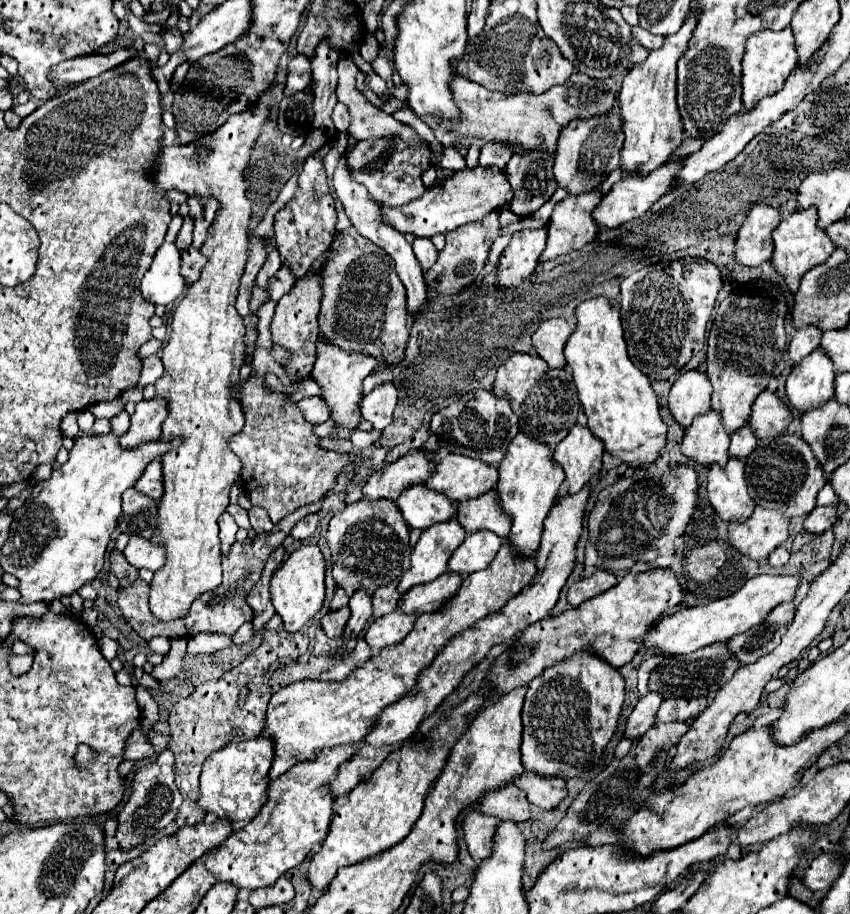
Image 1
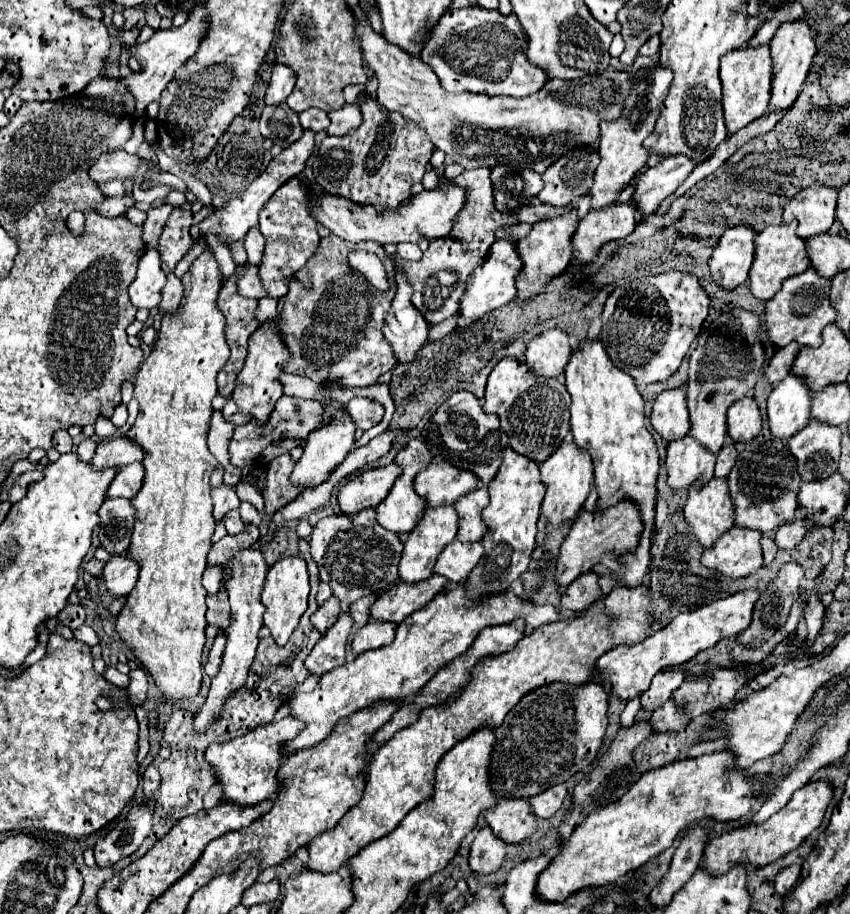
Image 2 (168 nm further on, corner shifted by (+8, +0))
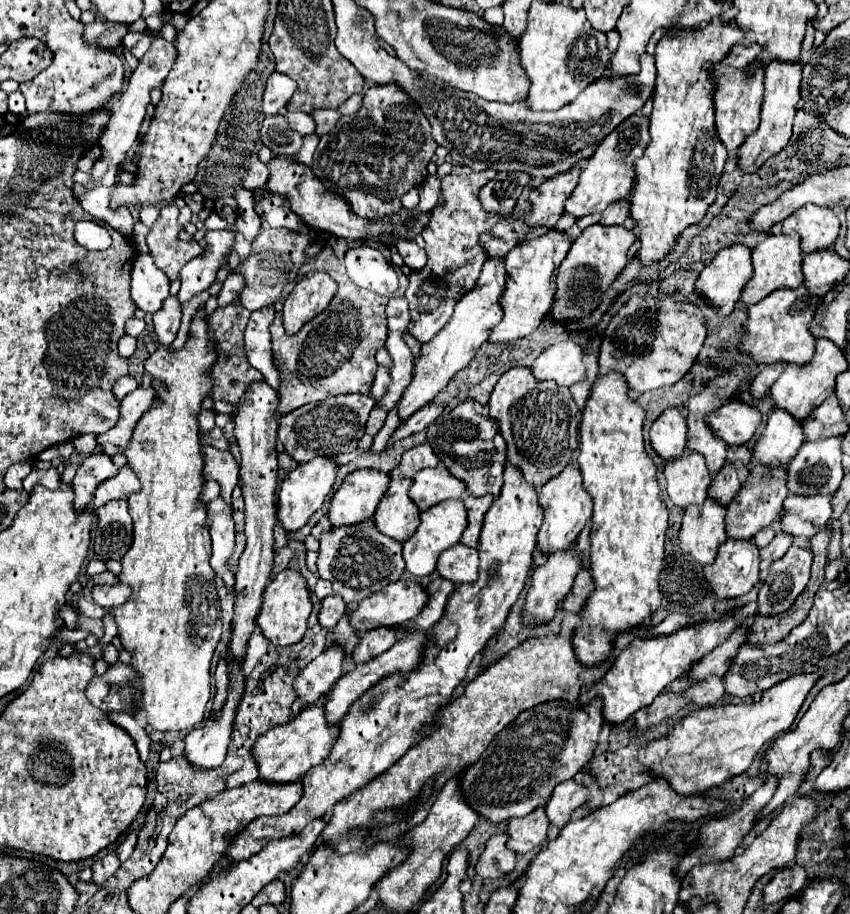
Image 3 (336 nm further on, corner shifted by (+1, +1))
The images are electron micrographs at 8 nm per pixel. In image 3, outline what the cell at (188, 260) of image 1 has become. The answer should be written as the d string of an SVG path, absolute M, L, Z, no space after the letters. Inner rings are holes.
M168 295L164 299L162 309L154 315L154 331L162 345L170 345L176 339L182 319L182 303L176 295Z

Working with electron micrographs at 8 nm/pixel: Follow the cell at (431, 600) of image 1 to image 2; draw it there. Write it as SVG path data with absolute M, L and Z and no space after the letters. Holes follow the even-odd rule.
M433 574L429 580L417 584L399 582L373 602L369 616L373 620L401 624L409 614L423 608L435 594L439 594L445 588L445 584L447 580L439 574Z

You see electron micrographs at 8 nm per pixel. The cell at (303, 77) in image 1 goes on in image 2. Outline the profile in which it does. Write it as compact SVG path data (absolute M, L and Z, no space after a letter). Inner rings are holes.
M275 64L271 82L267 86L265 104L267 106L277 106L277 104L285 102L287 96L293 92L293 86L295 86L295 74L293 74L293 70L285 68L283 64Z

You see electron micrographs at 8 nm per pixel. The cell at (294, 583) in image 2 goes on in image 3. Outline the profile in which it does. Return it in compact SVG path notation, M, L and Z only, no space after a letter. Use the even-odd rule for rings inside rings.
M284 569L266 585L264 603L262 603L256 623L260 625L264 637L270 639L270 643L286 647L286 645L298 643L304 637L306 619L308 619L310 611L312 611L312 601L310 601L310 593L308 593L304 575L296 569Z

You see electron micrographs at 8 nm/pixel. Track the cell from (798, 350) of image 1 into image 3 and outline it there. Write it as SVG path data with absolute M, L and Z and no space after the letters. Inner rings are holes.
M786 363L764 365L764 369L762 369L762 371L754 377L754 381L752 381L752 387L750 387L752 395L754 395L756 399L758 399L758 397L764 397L764 395L770 391L770 387L774 385L774 381L782 375L784 367L786 367Z

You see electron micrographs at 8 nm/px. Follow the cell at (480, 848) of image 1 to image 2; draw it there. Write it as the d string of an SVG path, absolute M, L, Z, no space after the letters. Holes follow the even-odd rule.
M489 826L481 828L473 840L471 854L469 854L469 866L475 874L487 876L501 868L505 860L505 844L495 838L493 830Z

